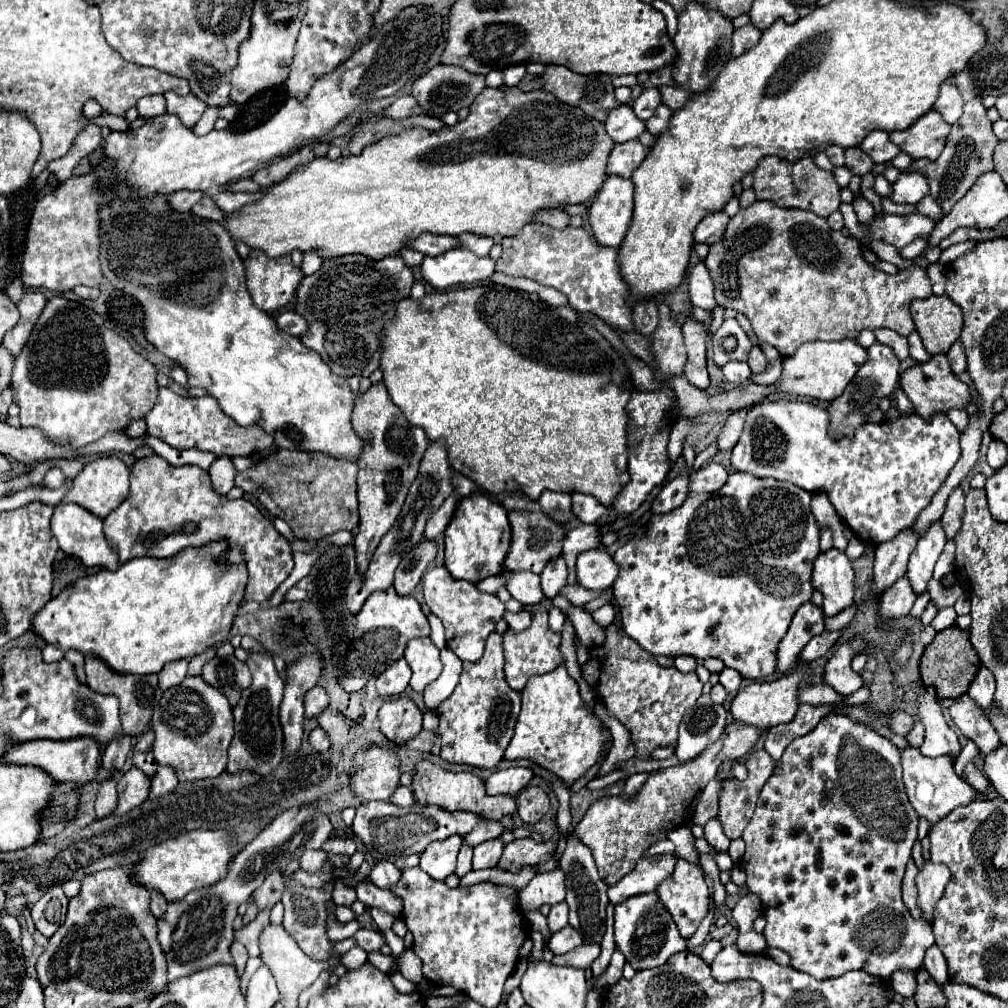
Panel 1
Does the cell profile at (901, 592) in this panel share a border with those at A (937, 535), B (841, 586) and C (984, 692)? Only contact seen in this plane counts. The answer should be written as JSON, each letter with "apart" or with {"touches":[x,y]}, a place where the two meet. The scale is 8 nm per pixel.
{"A":{"touches":[910,585]},"B":"apart","C":"apart"}

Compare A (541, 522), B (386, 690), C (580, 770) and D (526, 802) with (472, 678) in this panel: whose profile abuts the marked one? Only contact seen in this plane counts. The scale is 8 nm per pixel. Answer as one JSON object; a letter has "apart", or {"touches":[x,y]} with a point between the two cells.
{"A":"apart","B":"apart","C":{"touches":[515,724]},"D":"apart"}

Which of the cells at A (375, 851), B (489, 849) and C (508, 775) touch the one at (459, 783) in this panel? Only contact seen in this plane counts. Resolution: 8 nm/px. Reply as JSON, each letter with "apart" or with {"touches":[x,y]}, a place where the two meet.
{"A":{"touches":[451,811]},"B":"apart","C":{"touches":[495,795]}}

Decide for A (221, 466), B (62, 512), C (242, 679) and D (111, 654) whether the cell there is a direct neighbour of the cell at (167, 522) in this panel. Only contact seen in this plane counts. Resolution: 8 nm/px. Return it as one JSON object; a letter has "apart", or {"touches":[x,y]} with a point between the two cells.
{"A":{"touches":[212,486]},"B":{"touches":[109,542]},"C":"apart","D":{"touches":[201,547]}}

